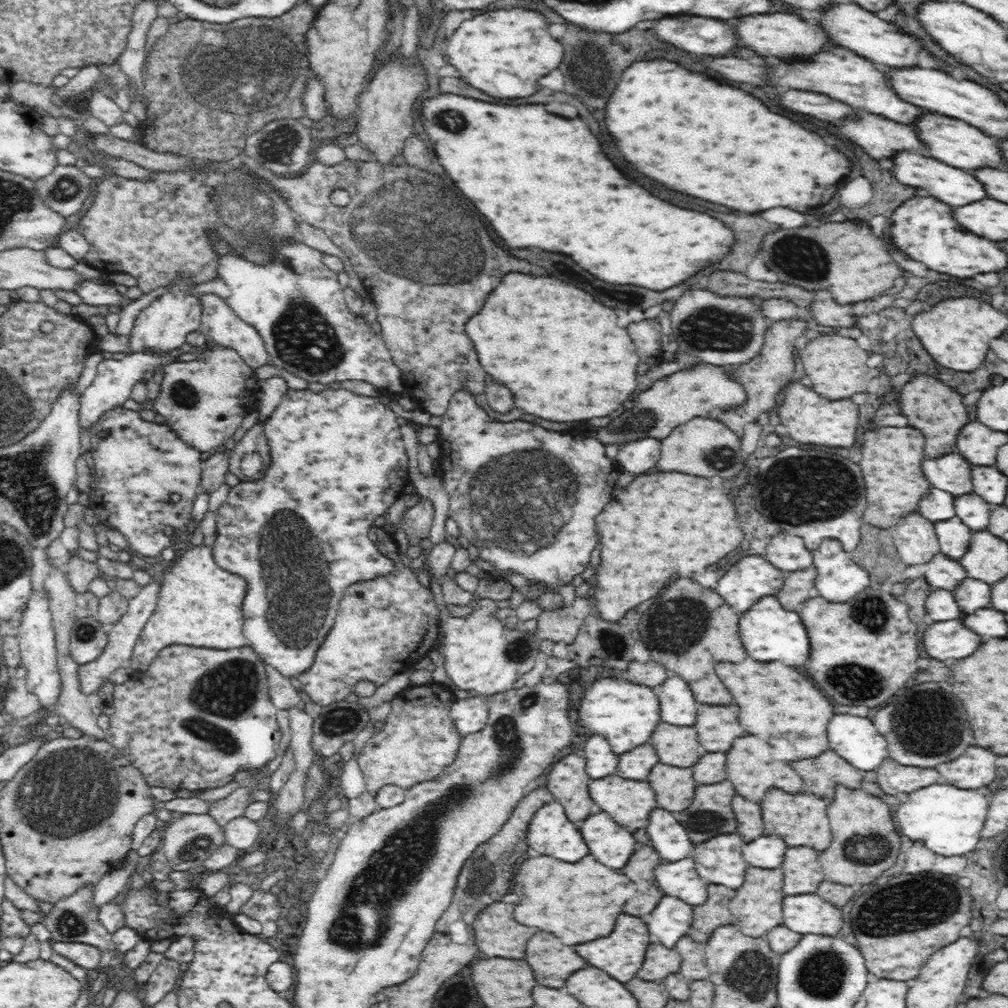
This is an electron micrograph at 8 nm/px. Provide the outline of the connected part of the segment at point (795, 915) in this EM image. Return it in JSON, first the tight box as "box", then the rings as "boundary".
{"box":[784,893,844,937],"boundary":[[[817,893],[784,897],[784,926],[800,935],[836,937],[844,930],[844,914]]]}

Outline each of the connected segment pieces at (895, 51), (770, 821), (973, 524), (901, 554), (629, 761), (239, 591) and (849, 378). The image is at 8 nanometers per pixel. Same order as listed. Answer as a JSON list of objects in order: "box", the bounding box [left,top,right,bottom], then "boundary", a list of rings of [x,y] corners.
[{"box":[822,4,924,68],"boundary":[[[830,4],[830,8],[826,8],[822,12],[822,28],[826,30],[826,34],[832,42],[836,42],[836,44],[852,50],[854,54],[871,60],[877,66],[884,68],[888,68],[888,66],[898,66],[898,68],[918,66],[916,54],[924,49],[919,40],[902,34],[902,30],[898,30],[893,22],[888,24],[856,4]]]},{"box":[760,788,832,853],"boundary":[[[771,788],[760,803],[764,819],[764,835],[779,836],[788,847],[810,847],[819,853],[832,844],[832,831],[824,799],[812,793],[796,792],[789,795],[778,788]]]},{"box":[954,493,990,530],"boundary":[[[975,493],[958,496],[954,500],[956,514],[972,530],[984,530],[990,524],[990,508],[981,496]]]},{"box":[891,511,941,566],"boundary":[[[917,511],[903,516],[891,530],[898,566],[930,563],[932,556],[941,553],[935,523]]]},{"box":[616,743,659,781],"boundary":[[[649,743],[624,755],[618,755],[618,758],[616,774],[628,780],[638,781],[647,781],[652,766],[659,762],[656,749]]]},{"box":[130,546,248,671],"boundary":[[[212,546],[182,548],[175,564],[160,571],[158,576],[160,592],[157,606],[136,640],[130,660],[131,670],[144,671],[160,650],[170,645],[200,646],[217,651],[248,645],[242,634],[242,600],[247,596],[248,583],[243,576],[228,572],[216,564]]]},{"box":[798,334,878,400],"boundary":[[[844,334],[818,336],[816,340],[808,342],[804,348],[798,350],[806,374],[812,378],[812,388],[828,400],[844,400],[858,392],[866,392],[868,380],[876,378],[878,372],[872,372],[866,365],[868,352],[864,352],[856,339]]]}]

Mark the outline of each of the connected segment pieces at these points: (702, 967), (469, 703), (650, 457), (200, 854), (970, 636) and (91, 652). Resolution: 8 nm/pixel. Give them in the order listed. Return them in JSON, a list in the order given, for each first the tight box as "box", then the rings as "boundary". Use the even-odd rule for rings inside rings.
[{"box":[675,935,709,981],"boundary":[[[687,935],[675,945],[675,950],[681,957],[680,975],[692,981],[709,978],[704,943],[696,942]]]},{"box":[449,697,489,737],"boundary":[[[483,697],[456,699],[451,704],[449,717],[462,737],[474,735],[486,726],[489,708]]]},{"box":[615,437,661,474],"boundary":[[[648,437],[619,446],[615,462],[623,472],[640,474],[651,472],[660,460],[661,440]]]},{"box":[160,813,226,872],"boundary":[[[209,813],[182,814],[180,818],[172,818],[162,837],[160,848],[168,860],[166,866],[171,870],[180,870],[180,872],[202,866],[205,860],[208,860],[220,846],[226,843],[223,827]]]},{"box":[924,620,982,660],"boundary":[[[962,620],[936,622],[924,632],[924,648],[936,660],[966,658],[974,654],[982,638],[966,628]]]},{"box":[70,613,108,665],"boundary":[[[79,613],[70,628],[70,655],[79,665],[88,664],[102,654],[108,640],[98,619]]]}]

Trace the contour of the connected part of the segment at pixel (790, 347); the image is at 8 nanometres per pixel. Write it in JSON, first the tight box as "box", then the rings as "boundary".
{"box":[710,319,809,438],"boundary":[[[801,319],[778,320],[769,324],[764,335],[763,350],[750,364],[740,367],[729,367],[725,374],[733,379],[733,382],[741,384],[745,392],[745,401],[729,409],[714,409],[710,412],[712,419],[723,422],[730,430],[733,430],[740,438],[744,436],[744,426],[750,422],[756,422],[760,414],[770,412],[776,406],[776,397],[780,396],[781,389],[790,384],[794,376],[794,341],[798,336],[809,332],[806,322]]]}

